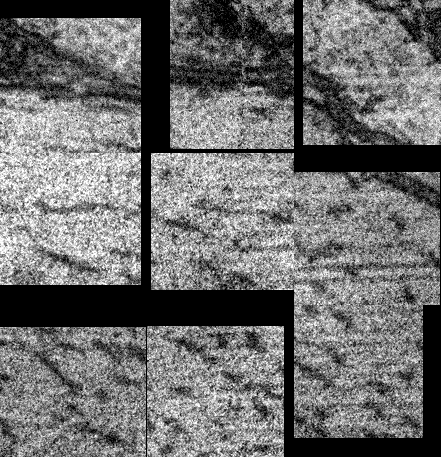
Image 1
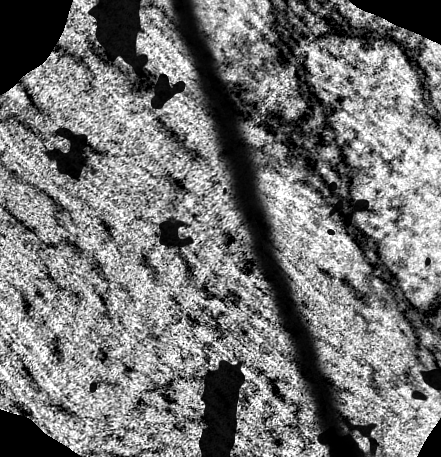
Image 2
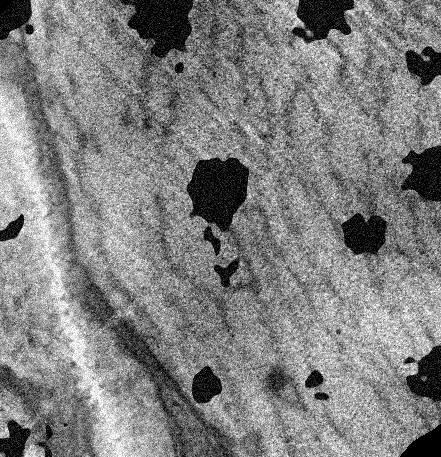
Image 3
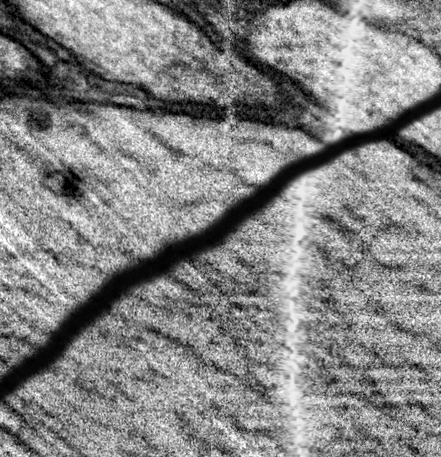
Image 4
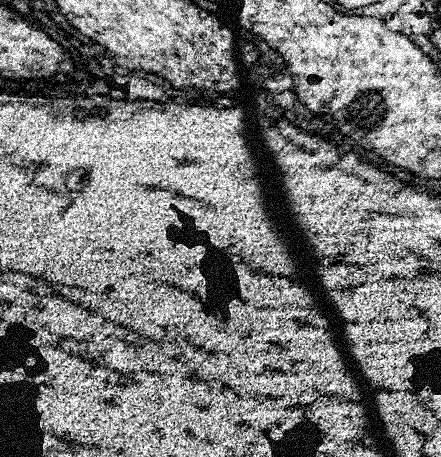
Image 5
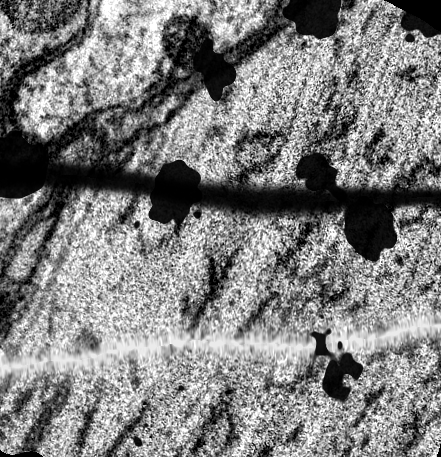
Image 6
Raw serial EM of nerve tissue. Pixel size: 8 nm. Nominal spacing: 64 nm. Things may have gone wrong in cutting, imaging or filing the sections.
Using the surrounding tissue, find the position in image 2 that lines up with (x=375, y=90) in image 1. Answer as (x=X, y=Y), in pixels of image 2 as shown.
(x=390, y=196)

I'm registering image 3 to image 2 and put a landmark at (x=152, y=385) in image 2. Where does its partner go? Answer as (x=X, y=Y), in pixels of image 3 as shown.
(x=350, y=88)

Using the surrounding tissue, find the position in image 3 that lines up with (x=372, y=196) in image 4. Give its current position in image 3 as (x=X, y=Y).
(x=100, y=111)

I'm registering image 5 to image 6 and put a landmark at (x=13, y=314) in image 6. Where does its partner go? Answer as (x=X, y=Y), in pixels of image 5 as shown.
(x=75, y=101)

